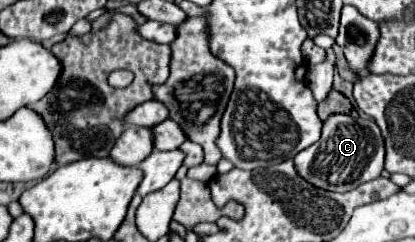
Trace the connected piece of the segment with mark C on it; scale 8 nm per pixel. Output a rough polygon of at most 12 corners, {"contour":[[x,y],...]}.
{"contour":[[333,114],[295,156],[317,188],[347,192],[383,172],[371,118]]}

